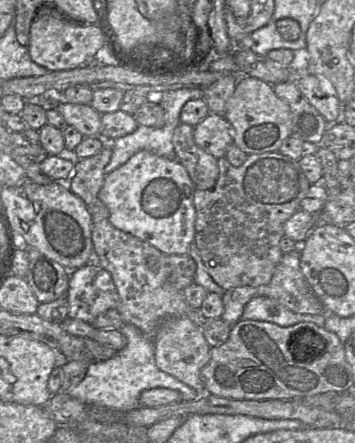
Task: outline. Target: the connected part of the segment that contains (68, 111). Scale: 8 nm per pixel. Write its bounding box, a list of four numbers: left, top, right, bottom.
[57,103,101,137]

